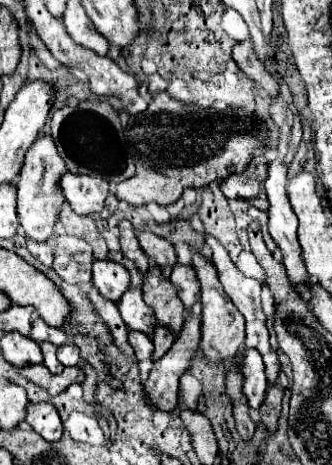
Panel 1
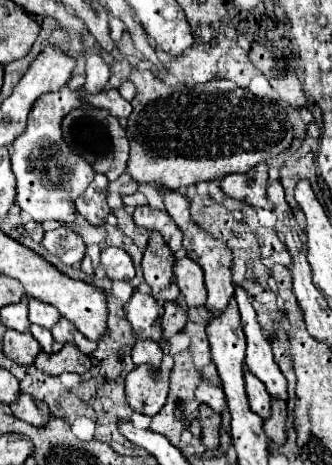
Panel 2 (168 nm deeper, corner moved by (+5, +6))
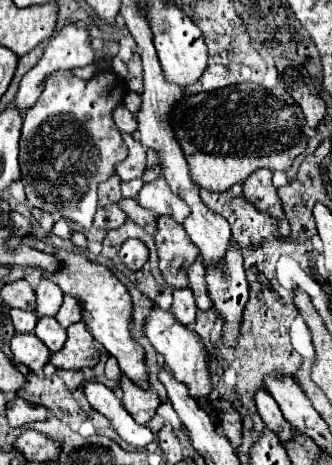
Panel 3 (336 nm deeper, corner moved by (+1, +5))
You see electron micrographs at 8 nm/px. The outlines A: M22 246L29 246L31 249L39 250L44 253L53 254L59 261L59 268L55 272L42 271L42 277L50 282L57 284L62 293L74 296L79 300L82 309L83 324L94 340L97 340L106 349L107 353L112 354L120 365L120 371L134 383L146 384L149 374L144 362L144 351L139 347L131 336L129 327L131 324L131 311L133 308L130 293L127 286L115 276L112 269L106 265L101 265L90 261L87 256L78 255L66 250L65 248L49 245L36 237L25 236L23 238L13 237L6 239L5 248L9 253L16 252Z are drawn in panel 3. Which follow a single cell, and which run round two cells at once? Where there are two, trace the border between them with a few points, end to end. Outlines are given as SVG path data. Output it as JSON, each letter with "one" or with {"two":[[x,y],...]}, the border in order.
{"A":"one"}

